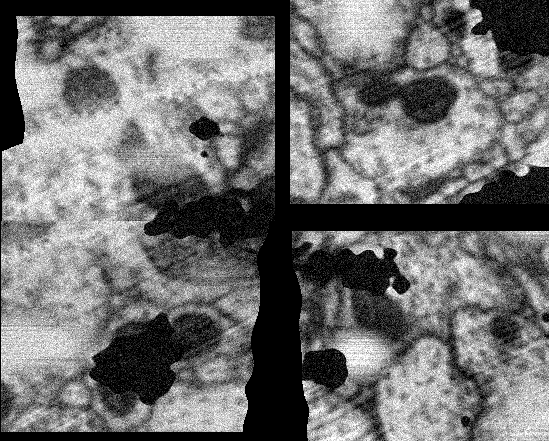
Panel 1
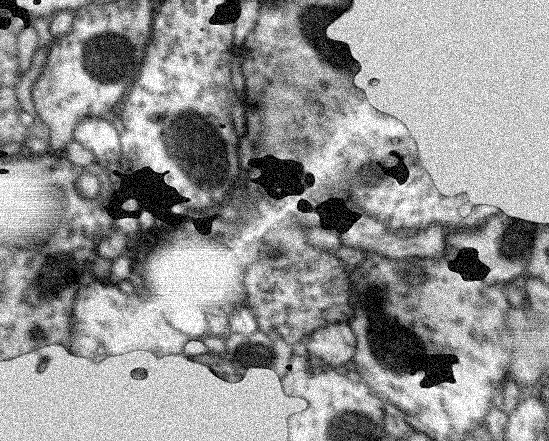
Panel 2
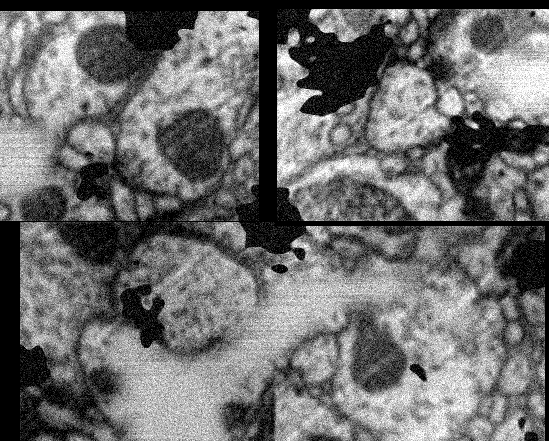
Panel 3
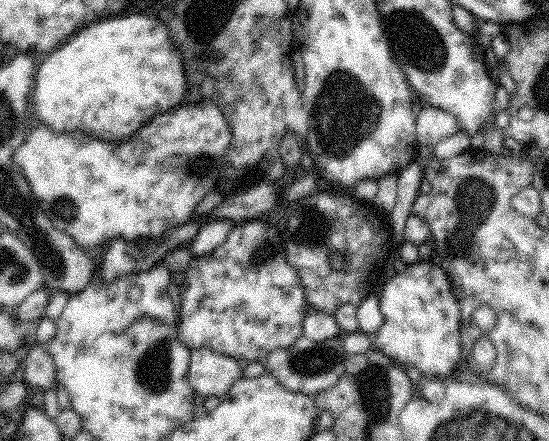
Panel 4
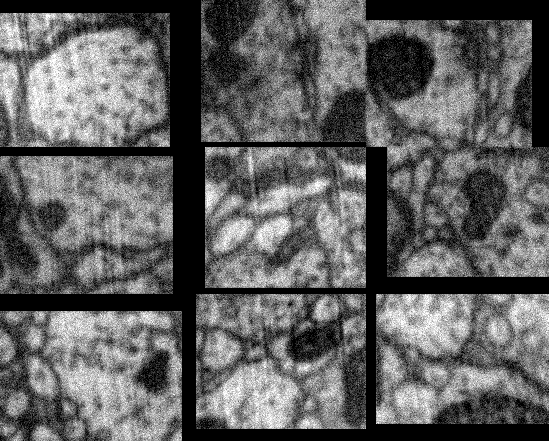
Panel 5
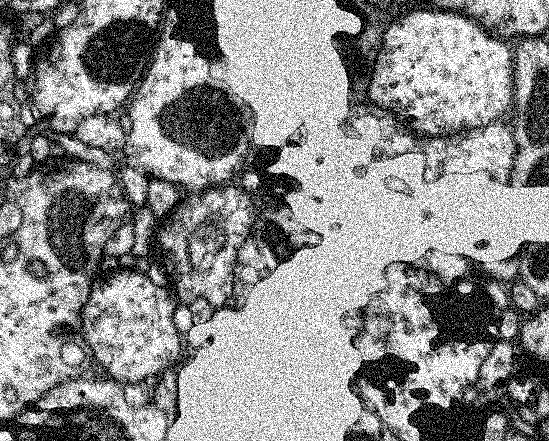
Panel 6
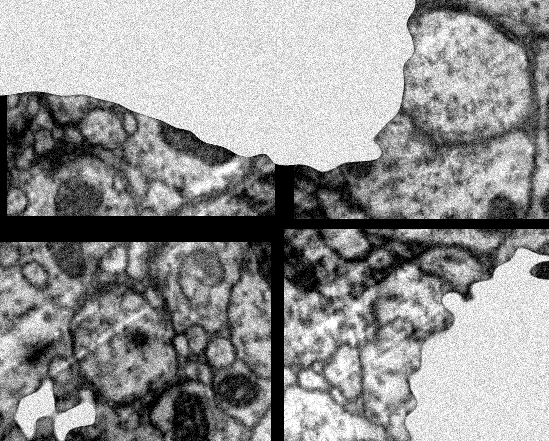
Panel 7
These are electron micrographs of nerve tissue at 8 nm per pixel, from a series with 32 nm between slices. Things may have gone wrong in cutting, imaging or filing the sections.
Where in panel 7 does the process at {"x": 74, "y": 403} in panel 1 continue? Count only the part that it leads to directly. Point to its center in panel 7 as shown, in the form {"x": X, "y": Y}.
{"x": 220, "y": 353}

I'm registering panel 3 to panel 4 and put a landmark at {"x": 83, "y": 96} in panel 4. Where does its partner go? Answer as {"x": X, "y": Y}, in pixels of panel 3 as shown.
{"x": 213, "y": 310}

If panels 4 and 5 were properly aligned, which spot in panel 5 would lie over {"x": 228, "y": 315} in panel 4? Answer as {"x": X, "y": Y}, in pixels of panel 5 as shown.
{"x": 246, "y": 298}

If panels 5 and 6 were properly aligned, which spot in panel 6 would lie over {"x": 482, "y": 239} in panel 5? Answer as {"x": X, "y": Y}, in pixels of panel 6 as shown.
{"x": 70, "y": 275}

